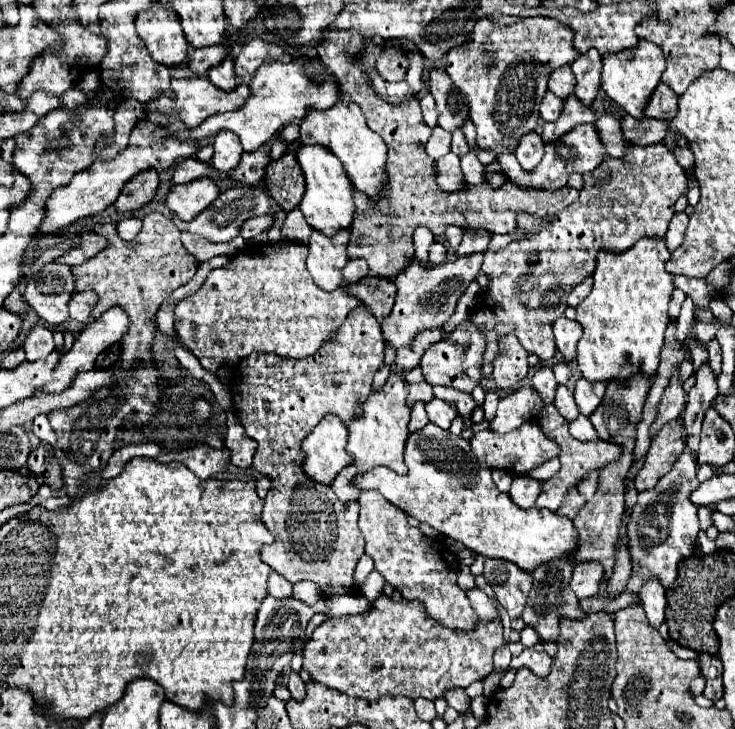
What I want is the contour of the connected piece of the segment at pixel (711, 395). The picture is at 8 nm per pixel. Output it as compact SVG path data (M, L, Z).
M709 364L701 366L699 372L695 374L695 378L697 378L697 384L687 394L687 404L685 404L683 418L681 418L685 434L687 434L687 446L691 448L693 454L697 454L697 450L699 450L703 414L717 396L717 380L715 380Z

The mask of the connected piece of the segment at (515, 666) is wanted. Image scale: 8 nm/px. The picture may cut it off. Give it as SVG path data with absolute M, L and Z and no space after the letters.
M535 644L533 648L525 648L519 656L513 656L507 670L519 670L519 668L529 668L539 678L547 676L551 670L551 658L545 652L543 644Z

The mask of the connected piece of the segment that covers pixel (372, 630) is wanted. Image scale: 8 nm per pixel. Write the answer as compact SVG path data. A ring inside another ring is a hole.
M385 594L379 596L371 610L361 616L343 616L329 618L319 628L315 628L313 638L305 646L303 666L309 670L315 682L321 682L329 688L345 692L349 696L377 700L379 696L409 696L409 698L441 698L449 688L467 688L471 682L483 680L493 670L493 652L505 644L503 626L499 620L483 624L479 622L471 632L457 632L441 626L429 618L421 602L399 600L393 602Z

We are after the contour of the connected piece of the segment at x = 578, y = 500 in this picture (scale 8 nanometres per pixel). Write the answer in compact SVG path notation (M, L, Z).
M575 486L575 488L571 488L571 492L567 492L557 514L561 514L561 516L567 516L567 518L571 518L571 520L573 520L577 512L580 510L581 504L583 504L583 502L585 502L585 500L581 498L581 494L577 492L577 486Z

